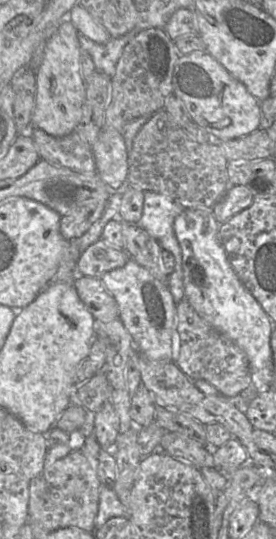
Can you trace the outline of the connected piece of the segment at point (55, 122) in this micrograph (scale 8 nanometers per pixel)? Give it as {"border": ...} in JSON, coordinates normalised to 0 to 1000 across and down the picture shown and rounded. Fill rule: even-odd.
{"border":[[[250,33],[228,35],[167,78],[152,115],[130,130],[130,186],[112,236],[141,237],[199,254],[272,243],[301,212],[312,158],[293,137],[297,91],[283,67],[286,59]]]}

